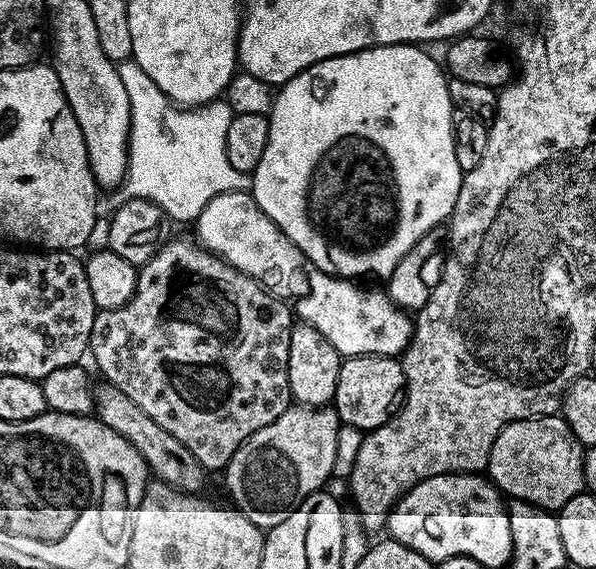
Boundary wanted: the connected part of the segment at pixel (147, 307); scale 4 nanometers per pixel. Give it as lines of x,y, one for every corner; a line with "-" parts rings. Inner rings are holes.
167,238
162,248
141,264
130,300
123,307
95,314
88,351
94,354
105,382
128,393
156,425
168,429
188,448
203,468
221,472
252,433
272,425
291,406
288,341
296,319
291,308
289,311
274,296
277,294
190,239

